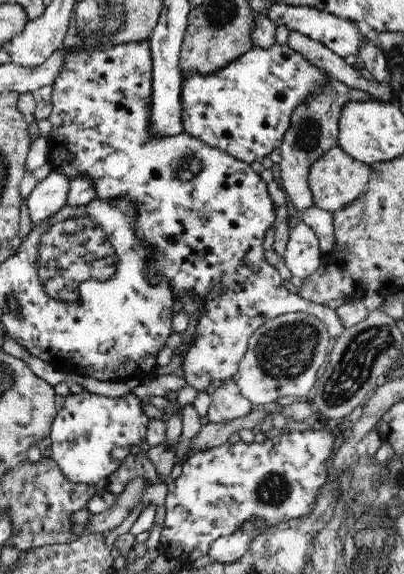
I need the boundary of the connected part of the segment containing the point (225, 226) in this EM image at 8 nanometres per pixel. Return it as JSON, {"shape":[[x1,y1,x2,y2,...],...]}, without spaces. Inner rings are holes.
{"shape":[[141,40,138,42,127,42,126,44,109,45,102,50,83,50,77,52,77,55,71,55,67,59,67,63,63,65,63,71,59,73,55,83,52,85,52,112,51,123,53,123,51,134,48,137,48,163,52,167,52,171,58,171,64,173,69,179,73,180,73,177,86,173,93,181,96,187,96,197,103,200,113,200,116,197,129,197,137,204,136,217,136,234,138,239,143,241,143,245,147,247,153,247,157,253,155,253,155,263,152,265,154,273,149,277,147,285,149,287,157,286,159,284,159,277,166,275,166,279,170,281,174,295,179,295,183,291,194,291,194,295,201,298,203,303,203,309,199,324,197,325,197,331,194,333,195,340,192,341,192,347,187,353,184,363,182,364,185,370,184,380,191,387,195,387,199,392,203,392,211,381,219,381,223,379,230,379,232,375,235,375,241,358,245,355,248,348,248,339,251,334,265,321,273,319,283,313,293,313,293,311,304,311,318,317,324,326,328,329,331,337,334,339,343,335,343,332,347,329,341,316,337,314,337,310,329,308,329,306,323,306,316,304,297,294,291,294,283,283,281,282,281,276,277,272,277,268,270,265,265,260,265,253,263,252,263,239,265,239,265,233,267,229,273,225,275,221,275,207,273,207,273,201,267,192,267,184,259,174,257,174,247,162,235,160,227,154,223,154,223,150,211,148,211,146,204,144,201,140,189,136,185,132,181,132,179,135,166,138,155,138,149,134,149,113,151,111,151,89,152,89,152,58,149,51,149,43,147,40]]}

